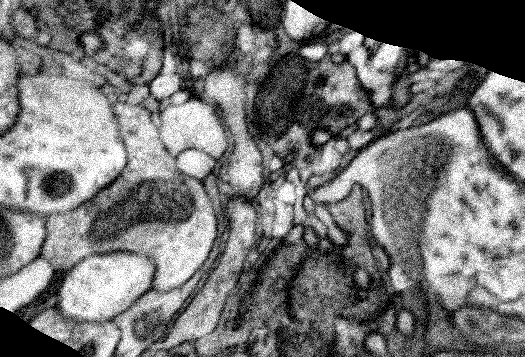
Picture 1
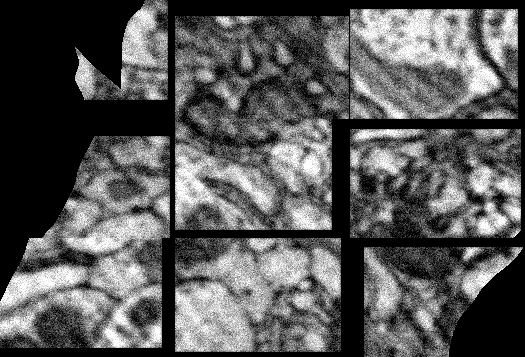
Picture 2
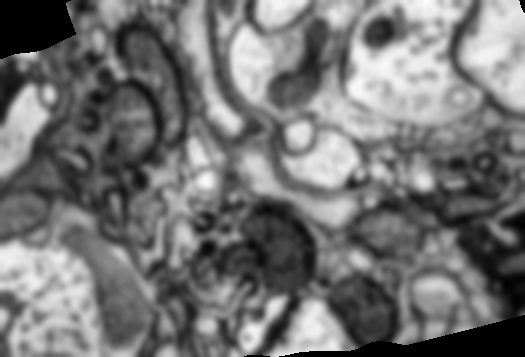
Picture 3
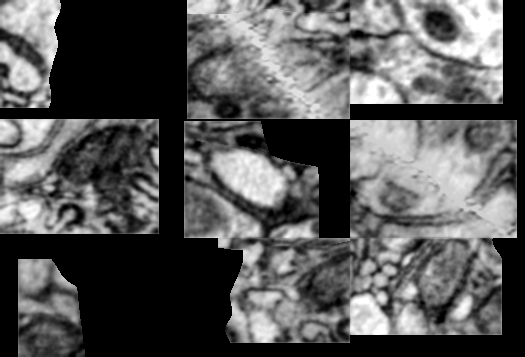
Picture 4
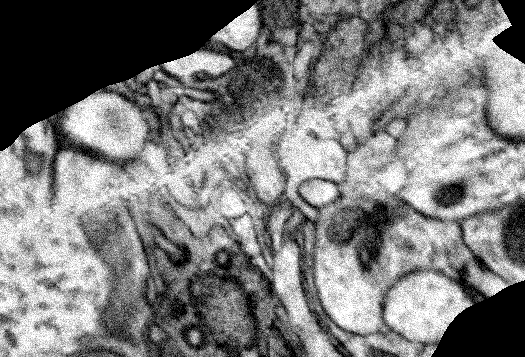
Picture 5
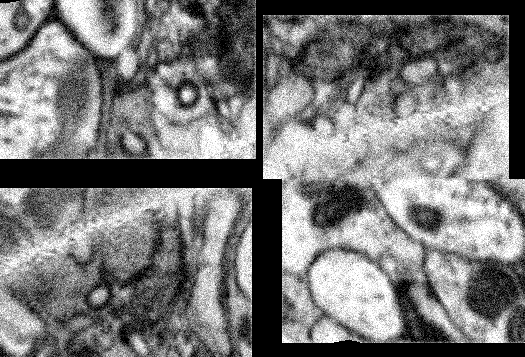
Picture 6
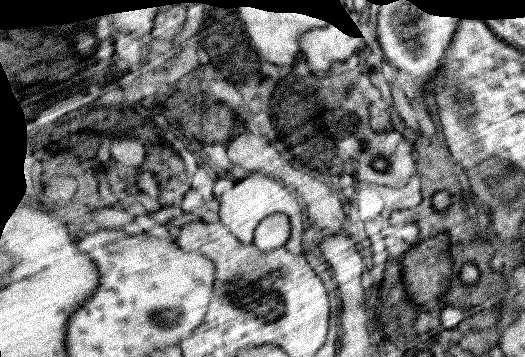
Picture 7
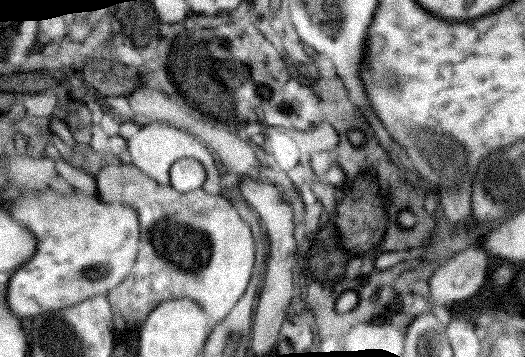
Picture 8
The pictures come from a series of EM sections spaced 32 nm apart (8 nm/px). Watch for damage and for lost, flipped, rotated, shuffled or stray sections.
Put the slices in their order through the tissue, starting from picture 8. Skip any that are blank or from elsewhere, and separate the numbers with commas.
8, 7, 6, 5, 4, 3, 2, 1

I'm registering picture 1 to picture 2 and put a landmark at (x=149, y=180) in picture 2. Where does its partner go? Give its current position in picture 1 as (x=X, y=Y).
(x=168, y=313)

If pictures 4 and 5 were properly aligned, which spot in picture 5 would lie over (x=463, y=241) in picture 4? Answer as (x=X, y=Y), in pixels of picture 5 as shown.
(x=354, y=14)

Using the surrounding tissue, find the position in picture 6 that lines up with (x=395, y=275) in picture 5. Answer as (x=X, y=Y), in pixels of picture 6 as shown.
(x=339, y=242)

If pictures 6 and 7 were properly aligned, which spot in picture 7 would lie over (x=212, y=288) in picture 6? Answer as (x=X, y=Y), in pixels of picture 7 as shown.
(x=350, y=332)

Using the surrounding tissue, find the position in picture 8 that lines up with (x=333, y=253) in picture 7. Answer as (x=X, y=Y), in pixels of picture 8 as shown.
(x=259, y=199)

